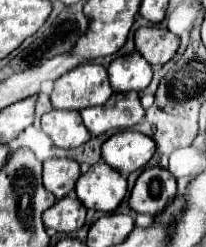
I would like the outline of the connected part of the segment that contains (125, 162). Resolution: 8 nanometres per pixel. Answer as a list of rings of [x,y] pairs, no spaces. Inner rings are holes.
[[[133,130],[117,132],[103,142],[103,160],[119,170],[121,174],[131,174],[143,168],[155,154],[155,142]]]

